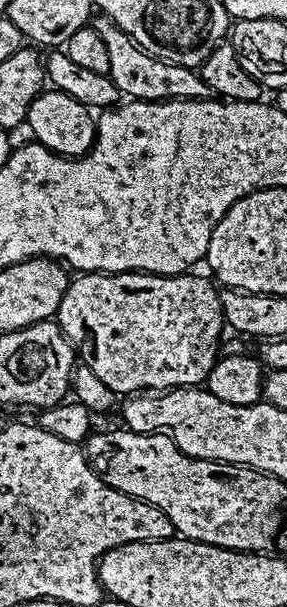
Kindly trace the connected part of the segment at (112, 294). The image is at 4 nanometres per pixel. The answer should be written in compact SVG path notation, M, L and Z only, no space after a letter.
M86 272L77 275L69 283L54 319L64 337L78 346L78 356L82 363L90 366L90 370L94 370L94 374L98 374L98 378L102 378L102 382L106 382L112 392L144 394L149 390L200 386L207 381L210 370L216 365L221 351L220 331L225 331L226 325L217 285L207 275L192 275Z

